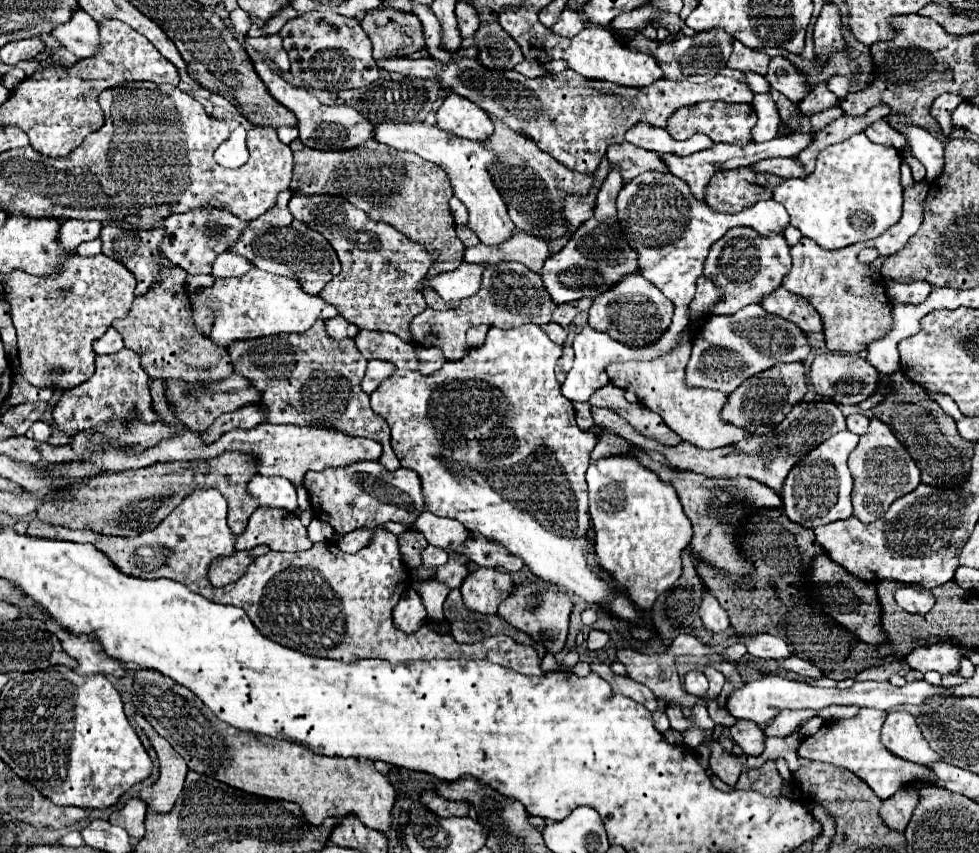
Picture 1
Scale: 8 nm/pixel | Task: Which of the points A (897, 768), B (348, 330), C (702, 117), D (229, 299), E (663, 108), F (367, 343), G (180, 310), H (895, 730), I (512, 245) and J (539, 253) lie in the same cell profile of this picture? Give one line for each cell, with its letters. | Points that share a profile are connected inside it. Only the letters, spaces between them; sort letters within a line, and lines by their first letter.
A
B
C
D
E
F
G
H
I J

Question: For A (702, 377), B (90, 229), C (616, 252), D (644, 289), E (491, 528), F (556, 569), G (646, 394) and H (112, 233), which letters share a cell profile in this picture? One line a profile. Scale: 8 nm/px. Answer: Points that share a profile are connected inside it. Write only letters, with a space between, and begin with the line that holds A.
A
B
C
D
E F
G
H

